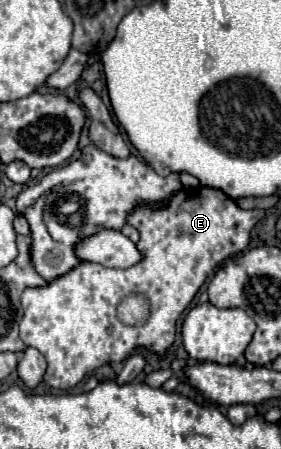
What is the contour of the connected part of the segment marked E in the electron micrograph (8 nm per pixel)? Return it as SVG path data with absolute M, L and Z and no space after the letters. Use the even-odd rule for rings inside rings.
M202 186L182 188L170 204L140 204L130 216L128 224L140 232L138 250L144 254L140 264L114 270L80 262L74 270L50 284L24 290L20 340L44 354L48 362L44 382L56 390L68 390L96 368L124 362L146 348L164 358L174 344L180 314L192 302L208 274L248 246L250 230L260 218L264 218L264 210L242 210L222 190ZM132 294L142 294L150 302L150 316L140 326L128 326L116 314L118 304Z

